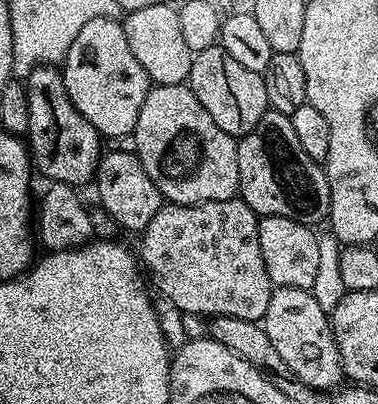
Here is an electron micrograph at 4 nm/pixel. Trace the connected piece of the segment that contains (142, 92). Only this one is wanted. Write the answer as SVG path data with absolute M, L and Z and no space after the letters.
M108 16L93 18L91 22L82 26L81 32L73 39L61 63L61 71L65 90L69 90L69 98L73 106L77 106L80 114L98 130L100 137L130 137L134 133L137 114L141 114L141 106L153 87L153 81L145 74L141 62L137 62L133 50L129 50L129 38L125 38L125 30L118 19L111 19Z

